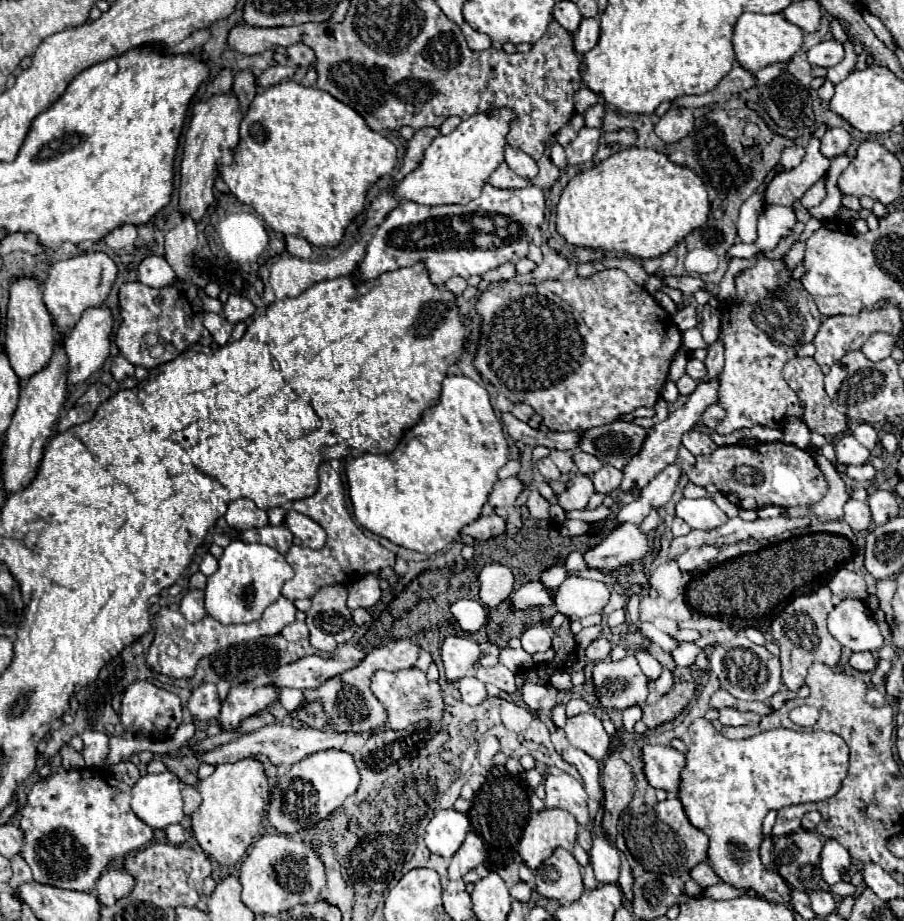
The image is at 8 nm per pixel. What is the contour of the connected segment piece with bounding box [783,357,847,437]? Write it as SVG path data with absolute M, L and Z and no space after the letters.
M793 357L791 361L787 361L787 365L783 367L783 377L787 381L787 385L799 395L801 403L803 403L803 421L807 423L807 427L815 433L821 433L825 437L833 437L839 435L847 429L847 419L843 413L835 411L835 407L831 405L825 389L823 389L823 371L821 367L815 363L813 357Z

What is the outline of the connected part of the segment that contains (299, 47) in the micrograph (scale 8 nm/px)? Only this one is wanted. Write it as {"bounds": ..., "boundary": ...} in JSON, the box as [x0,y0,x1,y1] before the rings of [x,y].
{"bounds":[287,43,315,67],"boundary":[[[297,43],[297,45],[289,47],[287,53],[289,53],[289,61],[293,65],[297,65],[297,67],[309,67],[315,61],[315,53],[307,45],[303,45],[303,43]]]}

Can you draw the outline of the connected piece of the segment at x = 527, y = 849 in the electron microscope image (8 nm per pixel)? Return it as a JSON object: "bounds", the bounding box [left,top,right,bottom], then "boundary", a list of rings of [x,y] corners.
{"bounds":[519,809,579,871],"boundary":[[[543,809],[531,813],[523,837],[519,841],[519,855],[525,865],[535,871],[557,847],[573,851],[579,823],[563,809]]]}

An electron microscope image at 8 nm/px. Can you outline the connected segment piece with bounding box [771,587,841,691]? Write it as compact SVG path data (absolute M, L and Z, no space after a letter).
M821 587L819 591L811 595L799 595L795 597L781 615L771 625L771 635L777 637L777 643L781 647L781 667L783 667L783 683L789 691L799 691L803 685L803 679L807 675L807 669L813 663L825 663L833 667L839 661L841 645L839 641L827 631L827 615L833 609L831 603L831 589Z

